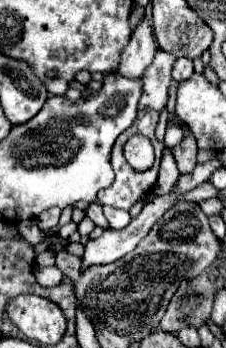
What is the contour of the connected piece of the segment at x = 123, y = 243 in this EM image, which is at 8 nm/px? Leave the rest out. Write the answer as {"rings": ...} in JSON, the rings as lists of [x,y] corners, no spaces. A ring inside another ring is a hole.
{"rings":[[[176,195],[168,197],[156,197],[154,203],[144,205],[140,215],[132,219],[132,223],[120,231],[106,229],[98,239],[88,241],[84,247],[84,257],[82,265],[106,265],[122,259],[126,253],[134,251],[134,247],[144,239],[144,235],[150,231],[150,227],[160,219],[172,205],[174,205]]]}

